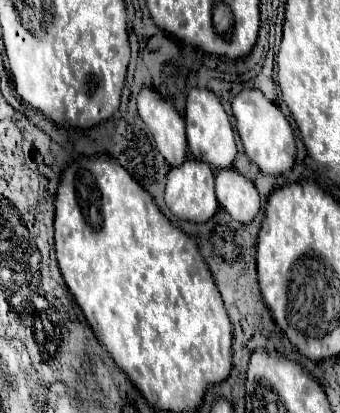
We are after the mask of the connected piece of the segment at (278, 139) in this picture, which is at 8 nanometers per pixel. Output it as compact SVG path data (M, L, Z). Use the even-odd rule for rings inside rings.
M243 89L235 99L233 99L233 115L235 115L235 125L237 133L243 141L245 155L259 167L261 173L265 175L281 175L291 171L295 165L295 139L293 139L293 129L285 115L279 111L279 107L263 97L261 91L257 89Z

